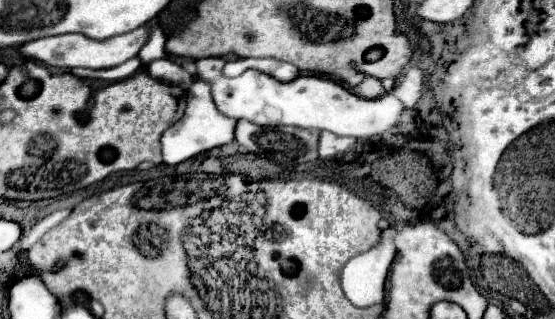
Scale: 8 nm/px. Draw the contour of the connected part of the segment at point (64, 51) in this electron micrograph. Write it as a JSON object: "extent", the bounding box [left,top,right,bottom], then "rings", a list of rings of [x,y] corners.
{"extent":[18,26,148,68],"rings":[[[146,26],[132,30],[132,32],[126,32],[126,34],[120,34],[120,36],[114,36],[114,38],[108,38],[108,40],[102,40],[102,42],[88,40],[82,34],[62,34],[62,36],[32,40],[32,42],[20,46],[18,52],[20,52],[22,58],[30,58],[30,60],[42,62],[46,66],[56,66],[56,68],[76,68],[76,66],[82,66],[82,68],[112,68],[112,66],[118,66],[124,60],[136,56],[140,52],[144,40],[146,40],[146,34],[148,34]]]}

